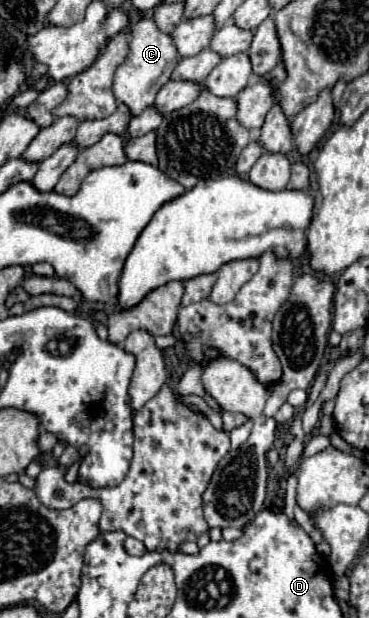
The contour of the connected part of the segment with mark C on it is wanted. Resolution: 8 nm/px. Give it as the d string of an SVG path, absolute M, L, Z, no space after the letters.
M143 16L141 20L137 20L131 26L129 34L131 34L129 56L127 56L127 60L115 72L113 92L115 92L115 98L119 102L127 104L129 110L131 110L131 114L137 116L147 106L151 106L155 102L157 92L171 78L171 72L173 72L173 68L179 62L179 52L177 52L173 40L171 40L171 36L165 34L165 32L161 32L151 16Z

